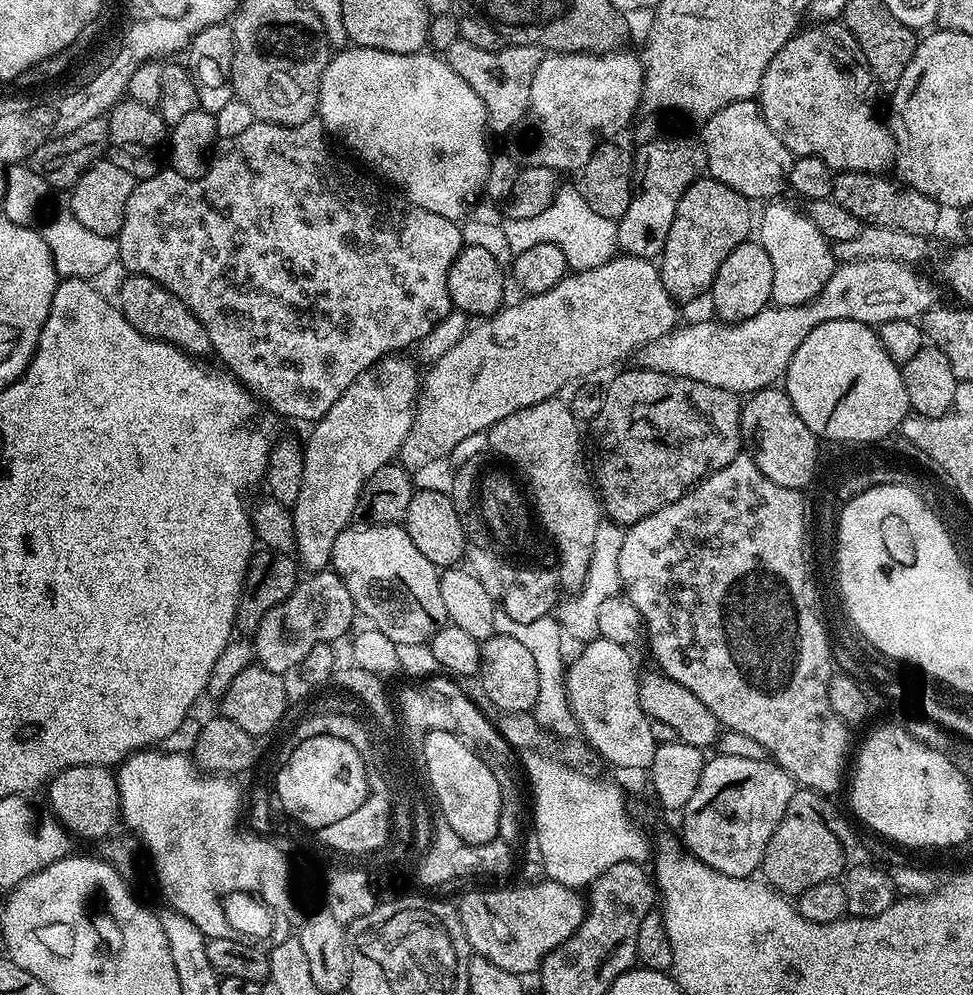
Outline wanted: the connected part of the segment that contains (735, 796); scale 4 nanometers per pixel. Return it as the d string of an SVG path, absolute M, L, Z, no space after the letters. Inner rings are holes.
M713 755L702 770L702 778L698 778L698 786L690 802L682 809L684 816L684 840L682 844L696 859L710 866L715 872L721 872L734 878L748 878L752 872L764 863L764 851L778 826L782 822L782 814L786 814L786 806L790 806L790 798L798 791L798 785L786 769L771 759L755 760L754 758L730 758Z

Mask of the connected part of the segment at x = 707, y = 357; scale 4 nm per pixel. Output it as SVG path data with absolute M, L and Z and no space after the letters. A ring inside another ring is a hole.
M886 258L840 262L830 274L826 286L822 286L820 293L810 302L789 308L769 306L750 318L739 320L737 324L726 324L716 318L700 320L697 324L681 323L662 338L639 349L635 353L634 360L642 368L690 378L694 382L706 382L706 386L718 386L722 390L730 390L737 394L761 392L764 388L773 387L787 373L794 358L794 350L798 350L806 334L810 334L810 330L814 330L814 326L822 322L853 320L869 326L879 326L895 320L916 320L921 314L937 307L935 286L916 272L919 271L911 264L894 262Z

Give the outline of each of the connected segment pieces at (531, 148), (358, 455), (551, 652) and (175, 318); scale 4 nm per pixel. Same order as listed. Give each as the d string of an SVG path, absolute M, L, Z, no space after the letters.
M617 50L599 54L591 52L562 52L545 55L543 62L541 62L534 74L534 82L530 86L530 107L528 107L528 115L526 117L526 125L528 124L528 158L526 160L528 164L541 164L547 168L554 169L559 169L561 167L560 164L583 166L591 158L594 150L601 142L607 141L609 138L616 138L616 135L631 122L632 115L636 112L636 107L638 109L641 107L644 98L644 62L637 53L635 56L632 52L624 51Z
M393 354L391 356L385 356L374 366L367 368L362 375L356 378L355 381L347 387L347 390L342 394L342 398L338 398L338 402L334 402L334 406L330 406L330 410L326 410L324 417L321 420L315 421L315 423L311 425L312 433L309 434L308 441L303 441L304 469L302 470L301 490L298 493L296 504L291 506L290 509L293 516L294 526L294 556L303 567L304 564L308 567L307 571L309 573L323 572L329 567L329 565L331 565L334 542L338 539L338 534L342 534L342 530L346 530L353 523L354 517L356 516L358 498L362 494L366 482L380 467L382 467L382 465L393 463L393 461L399 457L400 448L404 445L405 438L408 437L413 424L416 422L416 399L419 396L420 370L417 370L412 361L402 356L405 355Z
M555 615L543 616L535 622L514 622L514 618L504 616L502 624L506 627L507 635L518 638L526 651L533 656L534 666L538 666L538 702L534 709L536 721L540 727L549 734L557 732L565 738L577 735L576 715L572 713L572 707L568 701L566 690L566 656L564 660L565 633L562 631L559 619Z
M125 275L120 284L120 300L118 307L121 314L138 330L138 334L148 336L151 340L161 340L173 344L193 358L205 358L213 355L210 334L206 334L206 326L180 301L166 286L160 285L154 278Z

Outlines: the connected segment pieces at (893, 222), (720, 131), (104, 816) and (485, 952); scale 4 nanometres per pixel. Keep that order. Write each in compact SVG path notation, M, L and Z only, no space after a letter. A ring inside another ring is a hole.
M841 172L834 182L831 199L836 200L838 206L850 210L861 225L890 226L890 230L907 230L910 234L935 237L936 227L940 224L941 205L899 179L891 180L890 177L875 172Z
M755 99L739 100L730 102L730 106L722 106L722 110L718 110L703 121L702 128L704 128L704 136L702 135L704 162L707 175L711 179L730 186L730 190L738 190L738 194L742 194L749 202L757 202L756 200L771 202L783 193L780 191L785 191L788 170L794 157L782 142L782 138L778 138L778 134L770 130L770 126L760 115L760 105Z
M87 764L63 768L59 774L48 781L47 792L47 807L68 835L77 841L103 841L113 835L112 827L121 823L118 782L116 772L111 767L103 764Z
M541 879L541 884L524 884L521 888L496 888L493 892L468 892L461 900L458 900L458 911L462 930L468 939L468 947L473 953L490 962L494 966L502 966L502 970L510 970L514 975L521 978L527 977L527 972L535 973L540 964L566 938L582 926L586 911L586 900L577 889L554 882L553 880Z

